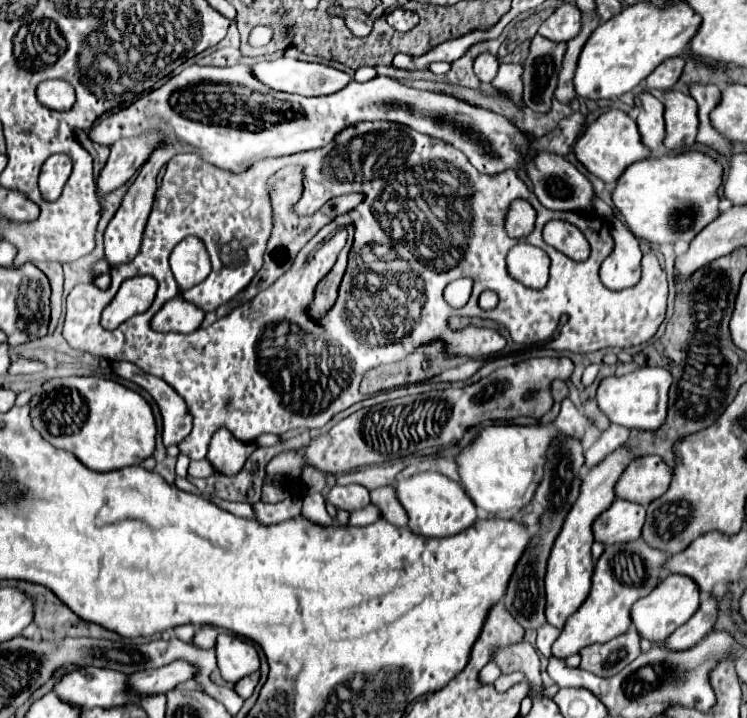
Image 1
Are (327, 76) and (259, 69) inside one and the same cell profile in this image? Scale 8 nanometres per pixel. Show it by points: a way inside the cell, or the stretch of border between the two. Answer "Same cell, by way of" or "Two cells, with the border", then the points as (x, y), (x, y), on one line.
Same cell, by way of (294, 76)

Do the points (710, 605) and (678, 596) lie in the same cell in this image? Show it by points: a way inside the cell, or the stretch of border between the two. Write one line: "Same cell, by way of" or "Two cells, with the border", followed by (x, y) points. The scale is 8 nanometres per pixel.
Two cells, with the border (663, 642), (673, 631), (676, 631), (697, 612), (701, 599)

